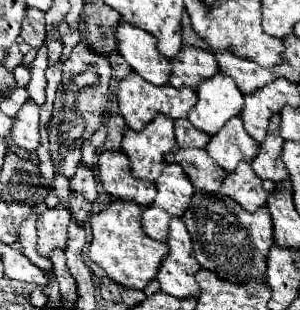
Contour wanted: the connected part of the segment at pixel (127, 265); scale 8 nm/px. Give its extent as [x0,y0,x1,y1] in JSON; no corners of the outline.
[89,202,167,290]

